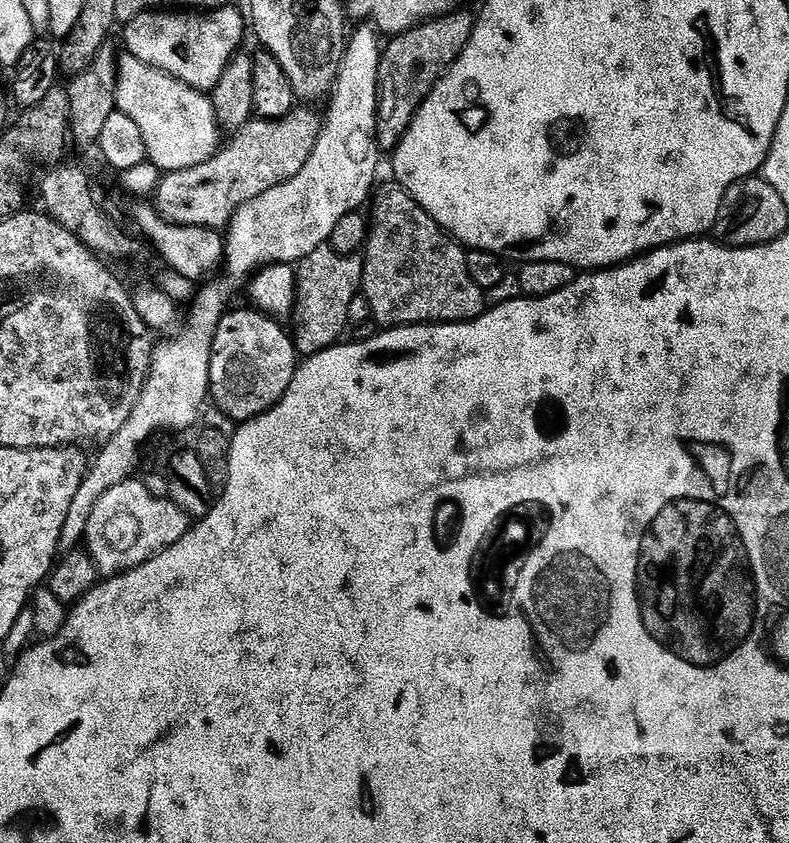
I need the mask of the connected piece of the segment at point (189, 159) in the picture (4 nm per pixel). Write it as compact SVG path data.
M128 54L119 65L116 106L126 113L142 130L149 157L165 173L177 172L211 160L222 148L222 127L216 117L211 95L185 84L176 76Z

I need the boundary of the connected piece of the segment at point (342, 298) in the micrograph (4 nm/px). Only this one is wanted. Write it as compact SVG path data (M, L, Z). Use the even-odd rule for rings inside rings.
M331 246L314 250L305 260L299 261L296 271L296 302L294 319L294 343L301 357L313 356L315 352L324 352L341 339L344 327L348 324L348 315L352 312L352 303L362 288L364 279L364 261L359 255L344 255Z

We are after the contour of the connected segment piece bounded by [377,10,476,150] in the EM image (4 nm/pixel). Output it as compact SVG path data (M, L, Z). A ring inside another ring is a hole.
M453 10L423 24L415 24L406 31L393 35L383 49L380 58L379 112L377 136L384 150L394 150L408 132L416 112L432 88L448 72L448 67L457 60L470 42L470 34L476 25L473 13Z

